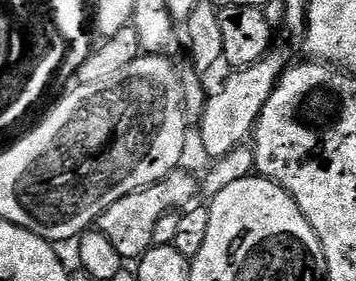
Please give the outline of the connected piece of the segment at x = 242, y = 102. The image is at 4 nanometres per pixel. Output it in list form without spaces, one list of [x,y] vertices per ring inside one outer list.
[[[272,46],[267,54],[262,55],[253,65],[236,70],[223,83],[219,95],[212,94],[207,100],[207,107],[198,124],[199,135],[203,138],[203,147],[212,156],[212,160],[223,159],[234,147],[240,146],[243,139],[255,130],[261,109],[265,109],[265,101],[278,85],[279,78],[292,62],[291,51],[287,47]]]

